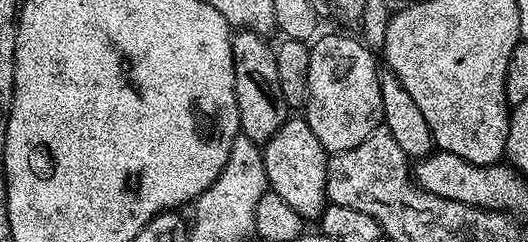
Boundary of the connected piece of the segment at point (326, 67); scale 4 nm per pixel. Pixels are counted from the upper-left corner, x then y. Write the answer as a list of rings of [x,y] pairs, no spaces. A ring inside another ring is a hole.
[[[318,35],[312,41],[309,57],[309,98],[307,119],[315,138],[326,153],[342,152],[359,146],[382,123],[379,60],[365,44],[353,36]],[[309,112],[309,113],[308,113]]]

